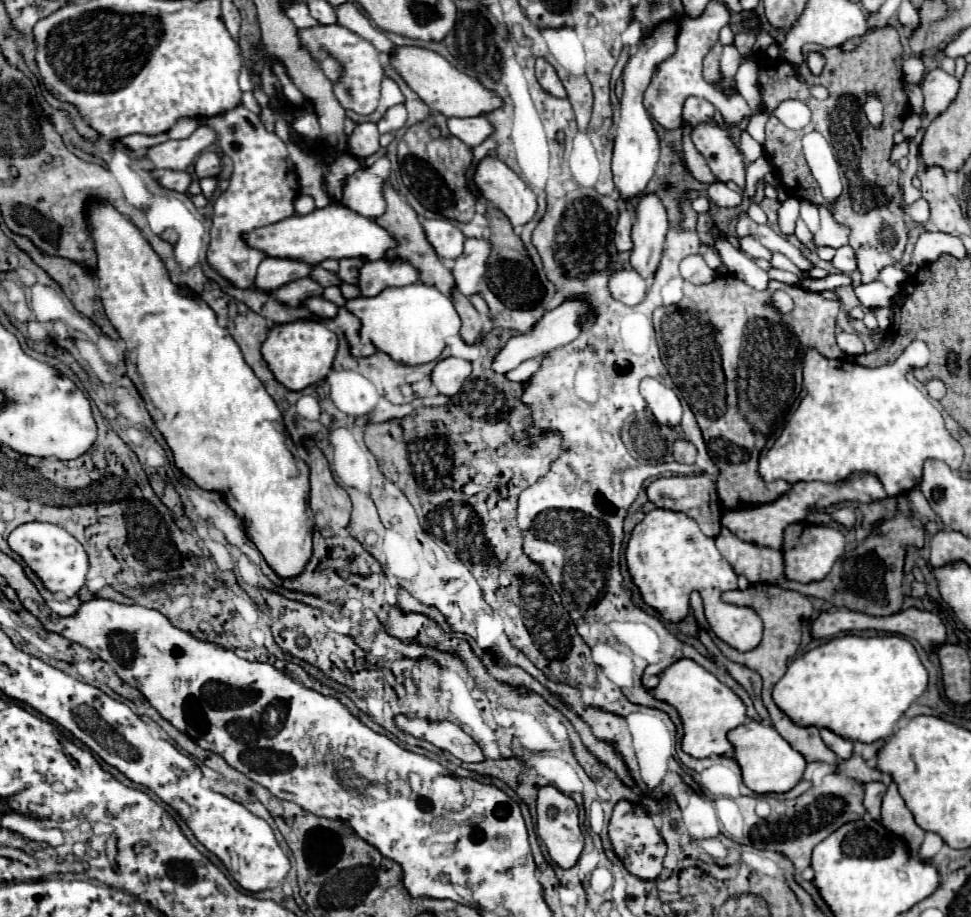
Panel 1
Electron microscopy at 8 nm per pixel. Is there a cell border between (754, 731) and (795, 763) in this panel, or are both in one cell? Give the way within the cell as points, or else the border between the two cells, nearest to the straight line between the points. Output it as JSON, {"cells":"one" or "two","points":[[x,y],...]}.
{"cells":"one","points":[[776,744]]}

